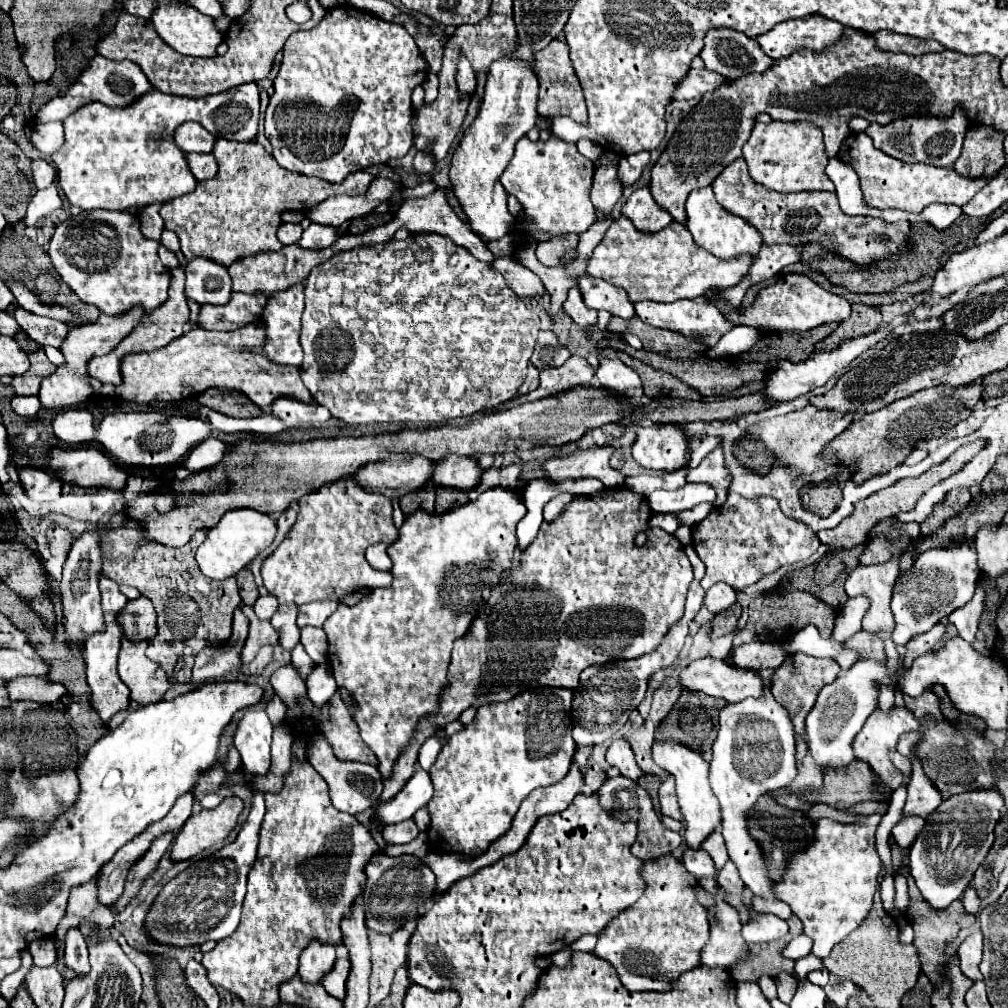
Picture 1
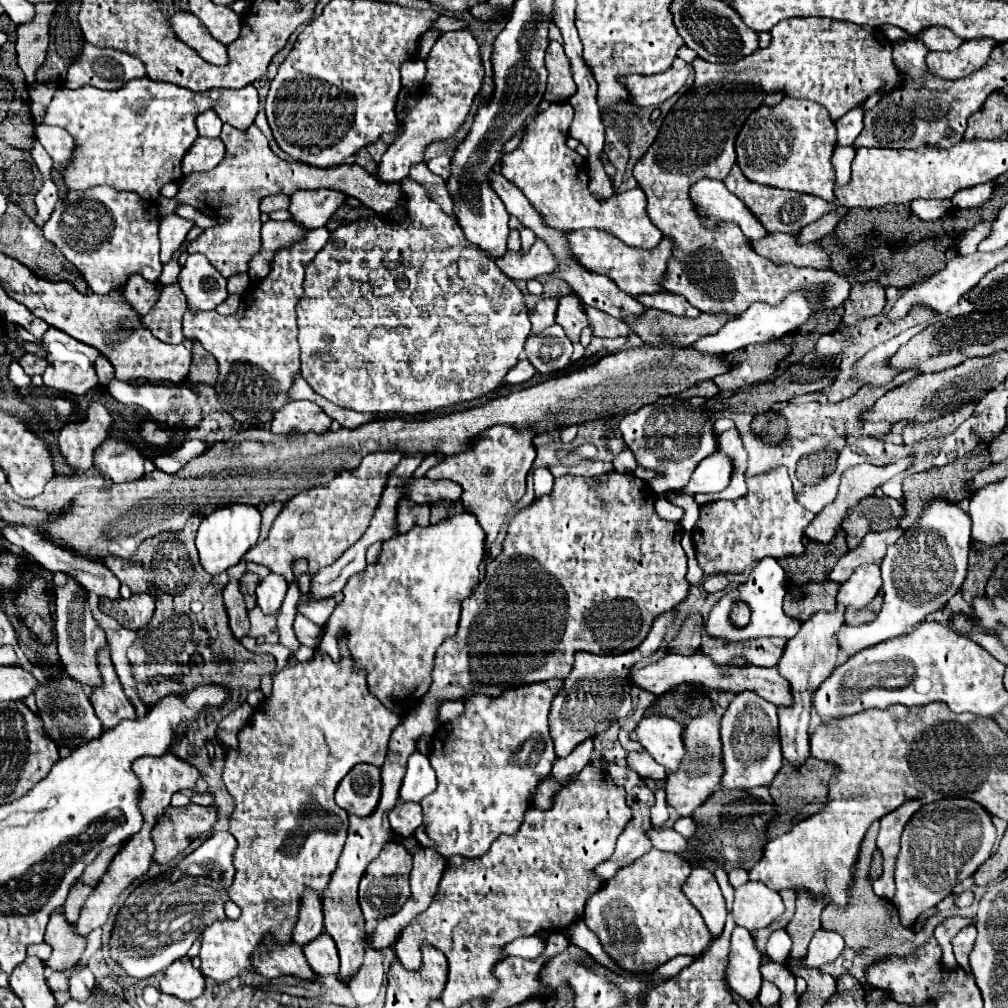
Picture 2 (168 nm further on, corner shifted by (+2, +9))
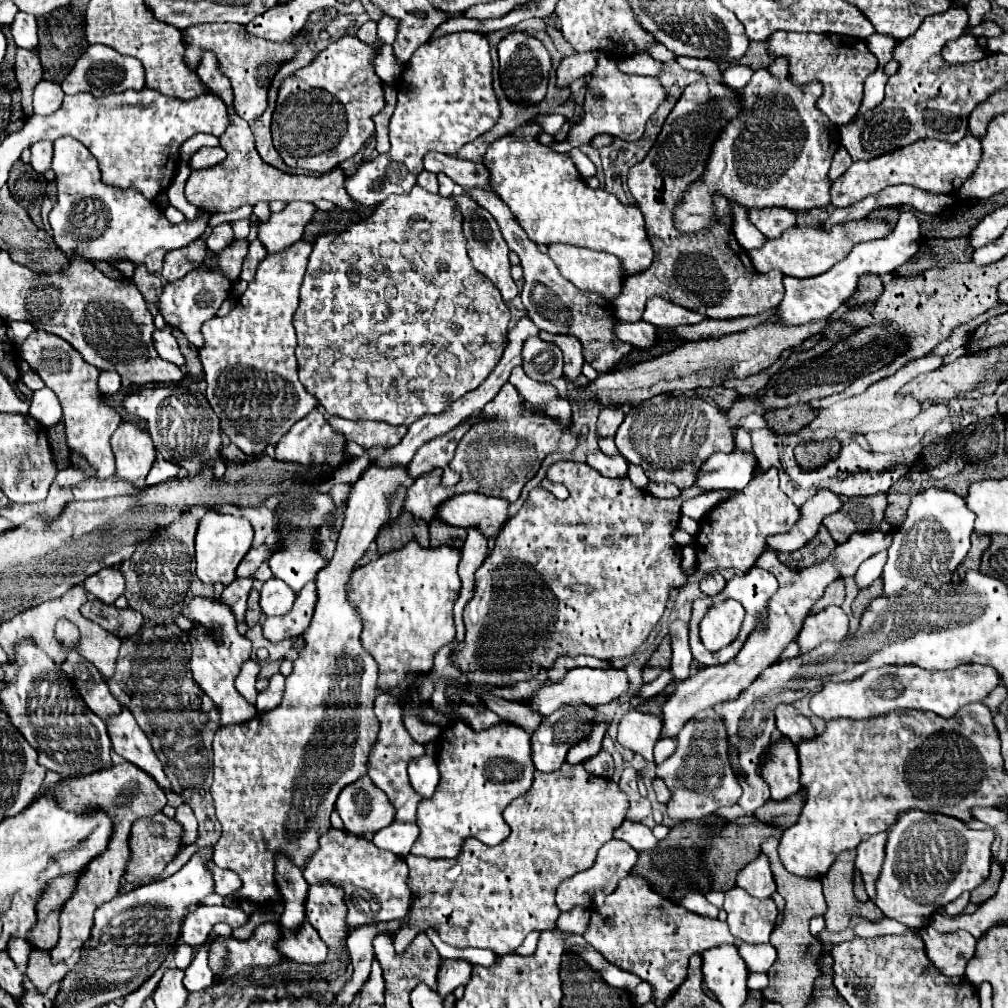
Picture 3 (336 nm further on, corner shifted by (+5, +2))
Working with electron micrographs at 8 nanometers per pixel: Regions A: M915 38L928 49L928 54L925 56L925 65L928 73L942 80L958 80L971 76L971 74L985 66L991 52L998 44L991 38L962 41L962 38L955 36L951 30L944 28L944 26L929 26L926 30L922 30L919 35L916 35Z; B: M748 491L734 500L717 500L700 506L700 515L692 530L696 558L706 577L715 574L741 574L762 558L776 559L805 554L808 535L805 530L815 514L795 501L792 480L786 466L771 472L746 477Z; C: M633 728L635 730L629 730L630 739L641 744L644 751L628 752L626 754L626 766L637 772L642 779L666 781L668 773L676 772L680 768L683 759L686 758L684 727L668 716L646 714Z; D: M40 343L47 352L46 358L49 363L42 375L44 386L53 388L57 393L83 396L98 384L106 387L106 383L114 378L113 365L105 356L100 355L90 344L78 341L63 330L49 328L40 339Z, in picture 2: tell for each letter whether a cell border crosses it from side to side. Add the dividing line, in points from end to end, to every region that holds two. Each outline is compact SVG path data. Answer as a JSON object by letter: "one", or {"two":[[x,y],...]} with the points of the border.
{"A":{"two":[[962,43],[952,50],[928,51]]},"B":"one","C":{"two":[[644,751],[657,762],[668,772]]},"D":{"two":[[100,355],[93,363],[94,372],[99,383]]}}

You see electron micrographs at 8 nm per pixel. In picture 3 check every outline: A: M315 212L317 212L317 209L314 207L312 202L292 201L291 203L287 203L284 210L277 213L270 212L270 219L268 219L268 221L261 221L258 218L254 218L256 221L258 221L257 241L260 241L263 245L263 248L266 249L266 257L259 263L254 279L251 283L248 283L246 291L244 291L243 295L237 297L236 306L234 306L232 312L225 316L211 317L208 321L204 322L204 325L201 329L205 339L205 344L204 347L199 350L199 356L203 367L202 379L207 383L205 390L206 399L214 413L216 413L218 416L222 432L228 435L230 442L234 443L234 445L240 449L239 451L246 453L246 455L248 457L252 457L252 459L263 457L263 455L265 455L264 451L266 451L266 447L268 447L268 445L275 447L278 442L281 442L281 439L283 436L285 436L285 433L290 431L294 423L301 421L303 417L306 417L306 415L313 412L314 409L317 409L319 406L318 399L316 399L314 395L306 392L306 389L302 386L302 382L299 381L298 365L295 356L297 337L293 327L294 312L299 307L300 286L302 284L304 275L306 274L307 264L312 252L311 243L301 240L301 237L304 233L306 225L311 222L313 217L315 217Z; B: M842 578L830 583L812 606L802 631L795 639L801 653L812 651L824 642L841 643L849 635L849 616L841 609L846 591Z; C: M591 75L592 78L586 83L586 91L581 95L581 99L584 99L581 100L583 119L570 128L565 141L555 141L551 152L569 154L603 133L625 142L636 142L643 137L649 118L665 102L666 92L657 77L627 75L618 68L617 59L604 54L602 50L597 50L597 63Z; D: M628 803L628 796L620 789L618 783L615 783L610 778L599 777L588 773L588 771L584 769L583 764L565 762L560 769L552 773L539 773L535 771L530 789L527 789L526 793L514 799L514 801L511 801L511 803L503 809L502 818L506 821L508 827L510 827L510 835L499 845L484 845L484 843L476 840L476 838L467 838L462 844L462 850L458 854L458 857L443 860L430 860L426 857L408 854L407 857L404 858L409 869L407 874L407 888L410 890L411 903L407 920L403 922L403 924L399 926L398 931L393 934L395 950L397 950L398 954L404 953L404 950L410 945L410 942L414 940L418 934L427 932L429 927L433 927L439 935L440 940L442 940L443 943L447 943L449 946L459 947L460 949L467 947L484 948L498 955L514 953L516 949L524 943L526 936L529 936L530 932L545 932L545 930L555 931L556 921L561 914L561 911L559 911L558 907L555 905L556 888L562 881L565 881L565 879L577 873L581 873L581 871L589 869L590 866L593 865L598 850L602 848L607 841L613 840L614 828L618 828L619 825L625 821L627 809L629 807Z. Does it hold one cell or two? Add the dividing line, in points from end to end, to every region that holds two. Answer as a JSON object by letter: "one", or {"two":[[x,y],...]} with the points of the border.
{"A":{"two":[[300,240],[298,239],[280,251],[267,254]]},"B":{"two":[[839,606],[829,604],[818,612],[811,614]]},"C":"one","D":"one"}

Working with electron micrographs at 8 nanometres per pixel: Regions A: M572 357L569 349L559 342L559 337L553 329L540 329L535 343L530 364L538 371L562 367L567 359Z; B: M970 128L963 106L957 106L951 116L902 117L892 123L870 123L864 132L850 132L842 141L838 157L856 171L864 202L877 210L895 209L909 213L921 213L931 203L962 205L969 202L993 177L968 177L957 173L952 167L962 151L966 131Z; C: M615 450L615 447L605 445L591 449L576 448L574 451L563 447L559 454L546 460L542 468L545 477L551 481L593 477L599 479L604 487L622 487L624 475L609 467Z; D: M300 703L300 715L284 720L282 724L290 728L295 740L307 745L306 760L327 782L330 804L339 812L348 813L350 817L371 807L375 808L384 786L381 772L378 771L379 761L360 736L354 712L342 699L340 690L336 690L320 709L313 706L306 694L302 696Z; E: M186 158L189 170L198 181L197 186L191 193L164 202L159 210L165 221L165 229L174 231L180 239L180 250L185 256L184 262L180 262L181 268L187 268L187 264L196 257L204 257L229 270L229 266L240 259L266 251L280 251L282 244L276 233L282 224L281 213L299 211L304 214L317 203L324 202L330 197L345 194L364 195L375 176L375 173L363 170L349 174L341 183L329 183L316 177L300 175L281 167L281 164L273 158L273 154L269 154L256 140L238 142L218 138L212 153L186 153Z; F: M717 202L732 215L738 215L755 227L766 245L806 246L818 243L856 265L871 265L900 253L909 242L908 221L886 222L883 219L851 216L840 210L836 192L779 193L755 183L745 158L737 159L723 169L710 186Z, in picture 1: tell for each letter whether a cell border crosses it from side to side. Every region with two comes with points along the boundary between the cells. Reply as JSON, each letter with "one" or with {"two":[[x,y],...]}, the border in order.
{"A":"one","B":{"two":[[864,131],[876,148],[894,158],[907,162],[924,162],[937,166],[951,166]]},"C":"one","D":{"two":[[307,745],[319,733],[330,745],[332,753],[337,758],[374,764],[377,767]]},"E":{"two":[[212,152],[218,164],[216,173],[212,178],[198,182]]},"F":"one"}

